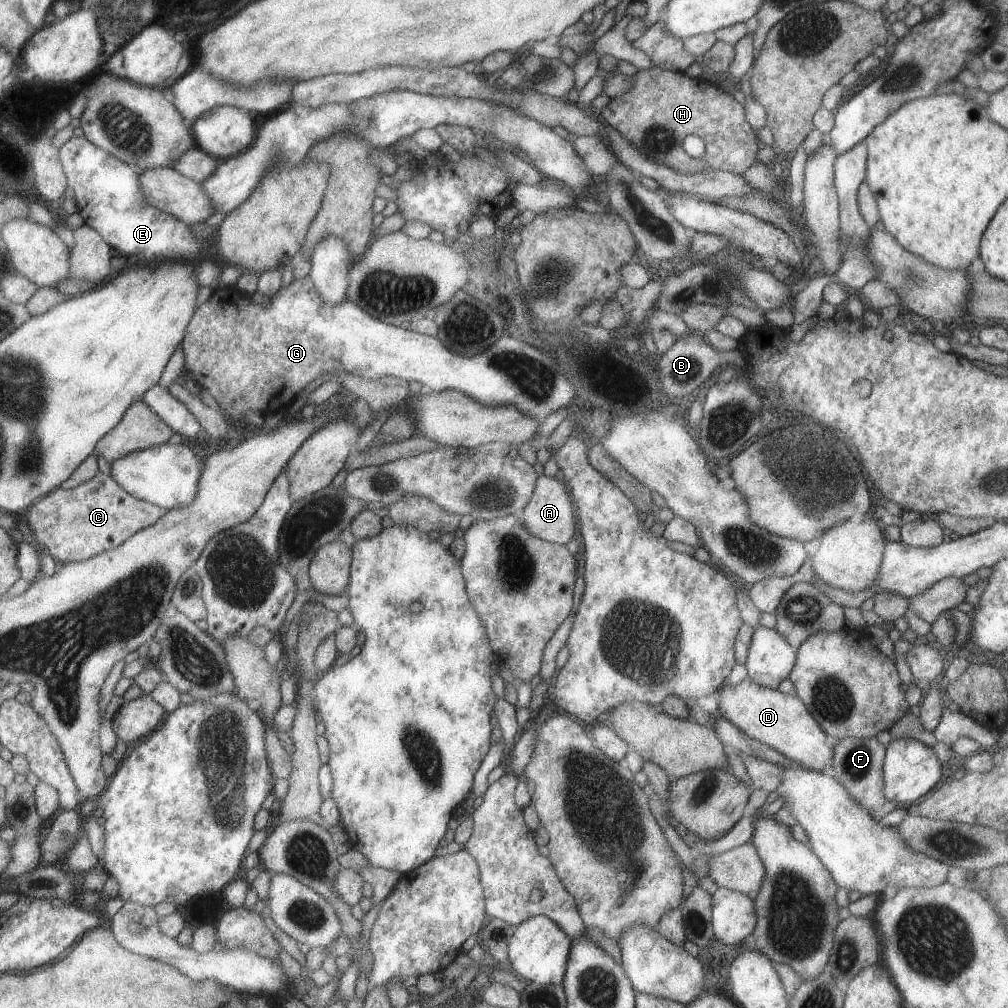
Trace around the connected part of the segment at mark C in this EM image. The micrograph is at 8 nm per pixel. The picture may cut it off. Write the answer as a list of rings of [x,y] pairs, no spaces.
[[[98,472],[72,489],[54,489],[26,510],[25,520],[34,532],[33,541],[58,565],[84,561],[117,548],[134,532],[153,524],[164,510],[127,494],[109,475]]]

